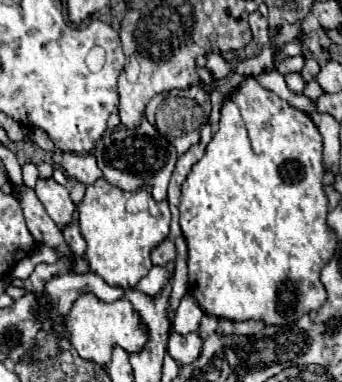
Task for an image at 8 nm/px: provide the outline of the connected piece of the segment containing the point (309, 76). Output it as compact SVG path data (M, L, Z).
M304 58L304 68L300 70L302 80L304 80L304 82L312 82L312 80L316 78L316 74L318 74L318 72L320 72L318 62L316 62L316 60L312 60L312 58Z

